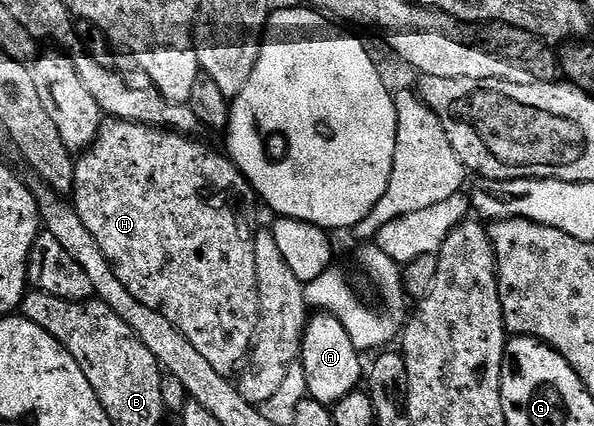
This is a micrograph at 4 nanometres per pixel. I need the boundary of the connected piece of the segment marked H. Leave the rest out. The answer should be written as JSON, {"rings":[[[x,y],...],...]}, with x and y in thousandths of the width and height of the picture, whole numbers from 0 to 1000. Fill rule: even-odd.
{"rings":[[[192,277],[175,279],[167,293],[167,310],[160,317],[160,331],[153,336],[153,345],[126,378],[123,477],[130,502],[136,502],[136,521],[143,521],[150,549],[163,559],[163,577],[170,577],[177,606],[184,606],[210,681],[217,681],[217,690],[224,690],[231,709],[244,709],[251,728],[264,728],[278,737],[278,746],[285,746],[285,756],[291,756],[291,765],[298,765],[298,775],[305,775],[305,784],[311,784],[311,793],[318,793],[318,803],[325,803],[332,824],[359,857],[359,869],[365,869],[365,878],[389,887],[411,862],[429,805],[429,782],[436,777],[436,674],[433,671],[433,596],[429,594],[433,462],[428,441],[409,415],[401,387],[380,364],[367,366],[359,350],[347,347],[345,340],[333,338],[332,331],[322,326],[328,324],[278,300],[254,300],[247,291],[226,291]]]}

